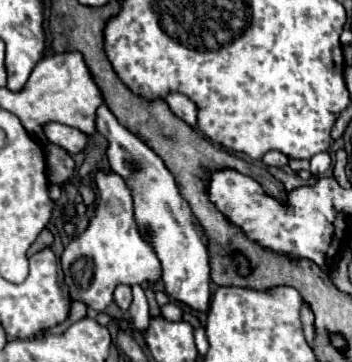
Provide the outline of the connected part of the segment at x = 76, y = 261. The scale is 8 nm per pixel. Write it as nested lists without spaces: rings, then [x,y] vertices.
[[[96,173],[96,185],[100,189],[96,215],[90,221],[86,233],[74,237],[68,243],[68,247],[60,255],[60,265],[64,273],[64,283],[70,291],[70,299],[82,301],[100,313],[112,303],[112,293],[116,285],[136,285],[160,279],[160,263],[152,247],[140,237],[136,229],[136,223],[132,219],[130,191],[126,191],[124,179],[114,173]]]

